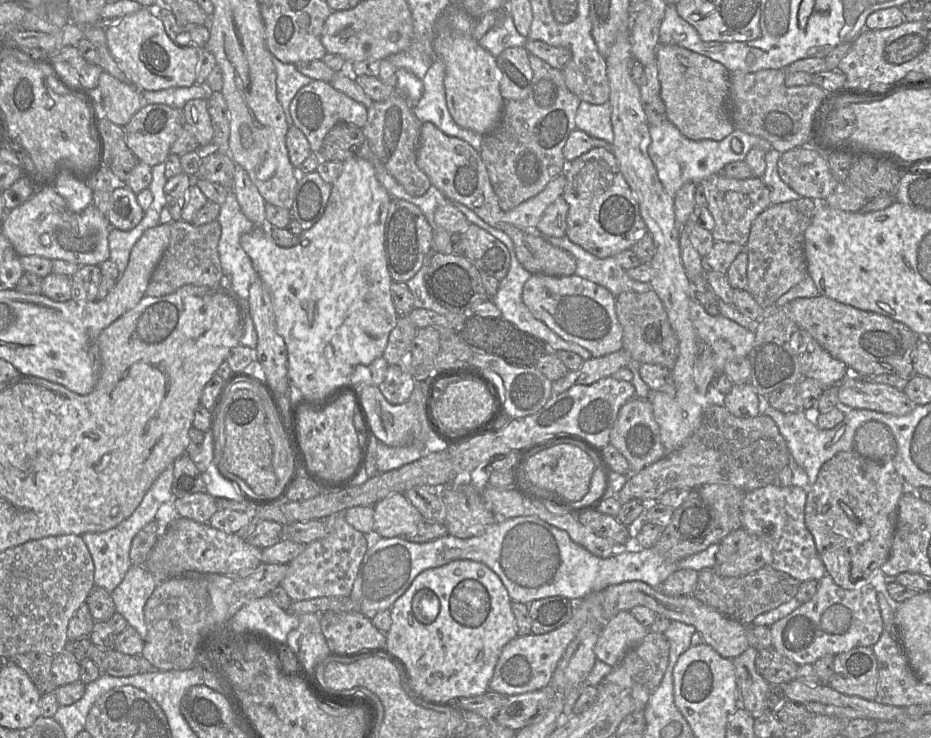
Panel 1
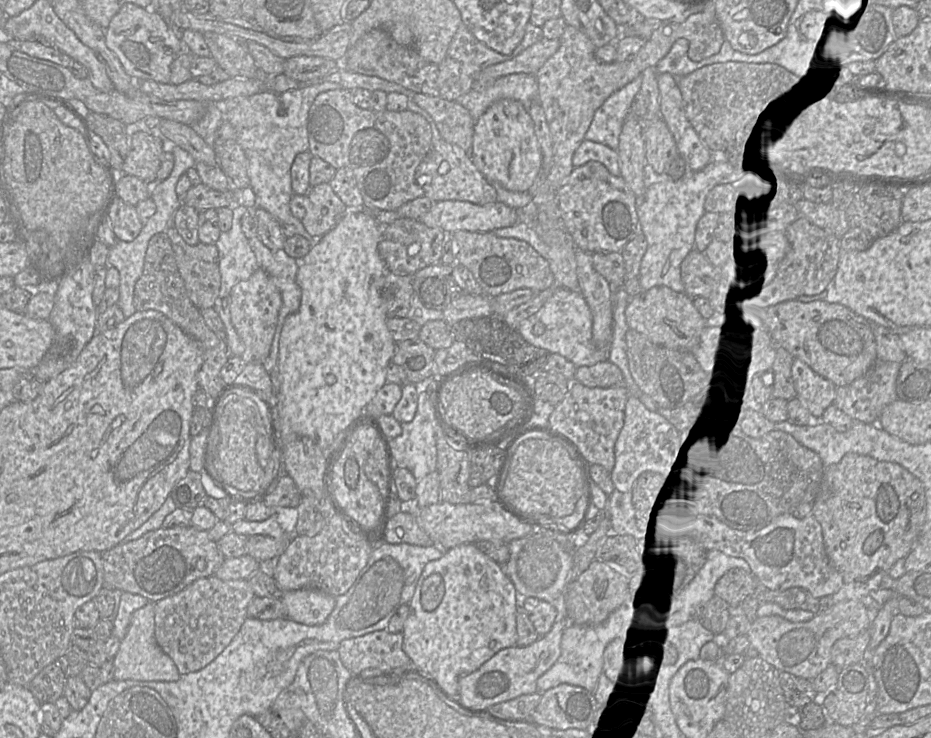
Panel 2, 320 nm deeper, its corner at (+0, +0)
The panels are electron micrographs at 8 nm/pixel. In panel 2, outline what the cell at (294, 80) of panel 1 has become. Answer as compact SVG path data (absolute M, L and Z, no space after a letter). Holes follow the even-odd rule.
M323 81L298 89L291 89L280 94L275 92L261 92L250 97L233 97L220 100L219 107L223 113L223 122L229 122L236 130L236 142L244 150L249 162L248 177L250 186L255 194L254 208L262 208L269 212L280 223L288 223L295 227L297 234L308 239L310 246L315 246L321 237L311 236L290 210L290 201L294 195L291 184L291 166L297 154L309 151L308 116L315 98L322 92L343 88L334 81ZM279 109L286 111L285 116L279 115Z

